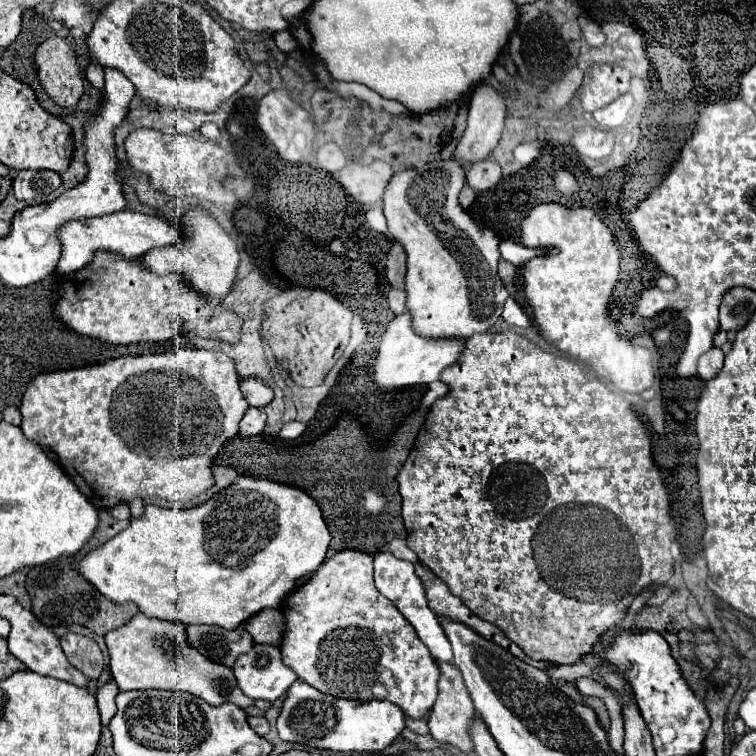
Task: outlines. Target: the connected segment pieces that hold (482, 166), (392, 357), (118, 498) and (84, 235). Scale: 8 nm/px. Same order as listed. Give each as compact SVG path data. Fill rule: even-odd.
M492 158L472 164L472 166L468 168L468 172L466 172L466 182L468 182L472 188L480 190L480 192L494 188L494 186L500 182L500 178L502 178L500 164L498 164L496 160L492 160Z
M408 312L398 314L394 320L390 320L382 336L378 356L374 360L372 378L384 392L400 390L408 384L430 384L440 378L444 368L460 360L464 346L466 346L464 338L420 338L420 334L412 330L412 316Z
M178 348L166 354L122 356L32 378L22 394L20 428L26 438L50 448L60 458L68 478L96 508L108 510L118 504L128 504L138 496L188 502L214 486L214 456L228 438L238 434L238 422L250 408L238 384L240 378L232 358L214 350ZM118 422L130 422L130 444L116 434Z
M120 210L116 214L106 214L106 216L96 216L96 218L84 218L76 222L66 222L60 228L60 244L62 244L62 256L56 266L60 274L70 274L74 270L80 270L86 266L94 252L98 250L110 250L124 254L128 258L140 258L144 256L150 248L154 246L168 246L174 242L180 242L182 232L178 226L170 226L166 220L140 214L140 212L130 212L130 210Z

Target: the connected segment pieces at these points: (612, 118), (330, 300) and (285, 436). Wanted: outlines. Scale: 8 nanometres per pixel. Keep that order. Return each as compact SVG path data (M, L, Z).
M624 94L620 98L616 98L610 106L606 106L602 110L596 110L592 116L594 116L594 120L600 128L614 130L614 128L620 128L620 126L626 124L626 118L628 118L630 110L632 110L632 96Z
M290 288L264 304L260 336L270 346L276 362L284 364L298 386L318 386L338 362L350 340L352 312L326 290Z
M294 420L294 422L284 424L278 436L280 436L282 440L294 440L294 438L298 438L298 436L304 432L304 428L306 428L306 426L304 426L302 422L296 422L296 420Z

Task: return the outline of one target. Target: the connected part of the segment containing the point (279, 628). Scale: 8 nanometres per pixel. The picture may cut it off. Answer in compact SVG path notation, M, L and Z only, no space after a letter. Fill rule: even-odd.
M262 610L254 618L250 618L244 628L250 632L254 642L258 644L280 644L282 642L282 632L284 632L284 616L280 610Z

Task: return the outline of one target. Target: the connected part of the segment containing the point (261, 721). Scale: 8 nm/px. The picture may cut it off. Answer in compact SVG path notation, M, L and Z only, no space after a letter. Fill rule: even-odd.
M250 716L250 718L248 718L248 724L250 724L252 730L254 730L256 734L260 734L260 736L266 736L266 734L270 732L270 724L268 724L268 720L266 720L264 716Z

